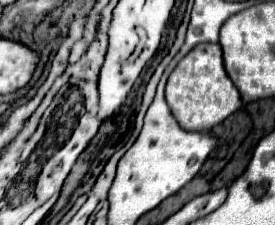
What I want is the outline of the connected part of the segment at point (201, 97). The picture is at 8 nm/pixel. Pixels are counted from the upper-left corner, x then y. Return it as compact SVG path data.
M218 43L196 45L170 73L166 83L166 103L186 131L210 131L214 125L222 123L228 115L242 107L238 89L228 79L222 63L222 49Z

